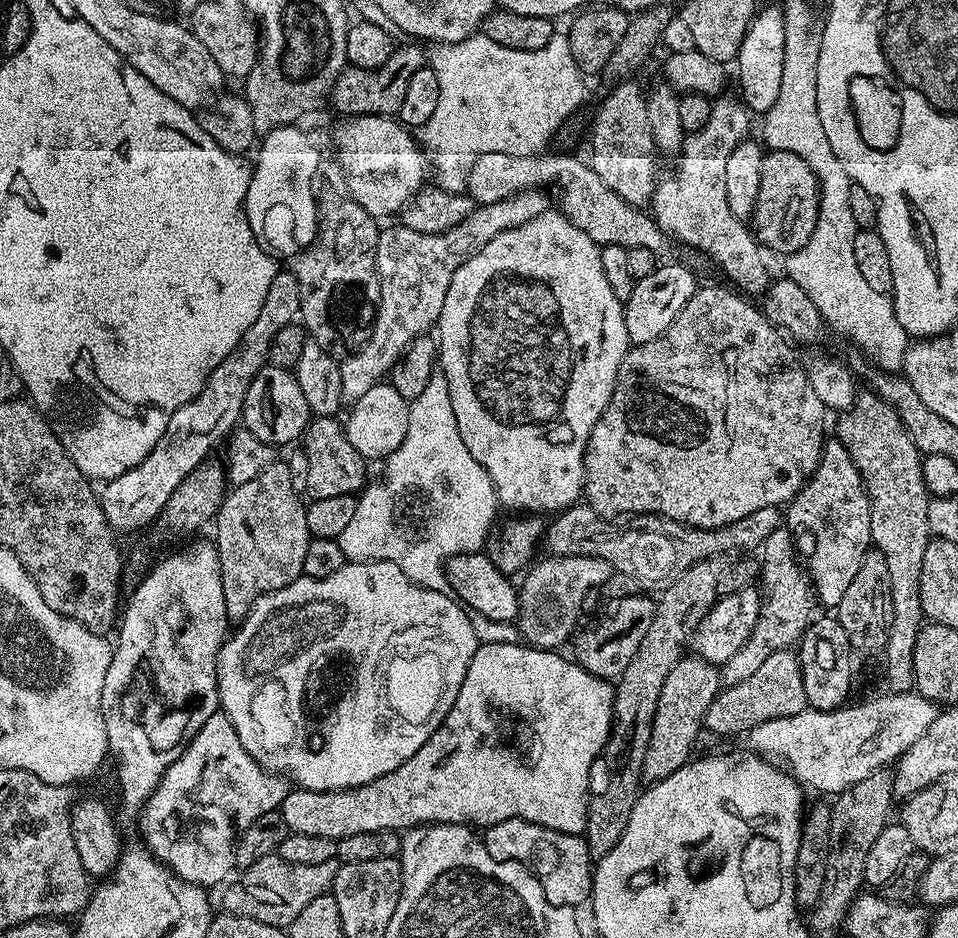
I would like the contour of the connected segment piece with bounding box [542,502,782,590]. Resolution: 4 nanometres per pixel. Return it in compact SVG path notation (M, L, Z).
M577 502L571 508L564 509L555 517L552 525L545 527L542 532L543 547L548 547L547 555L566 556L584 555L608 560L613 570L629 575L636 580L637 585L655 590L663 590L678 578L694 562L702 562L706 558L715 556L731 557L733 554L748 554L751 548L759 549L774 534L776 528L781 527L782 512L779 507L754 510L754 514L746 514L746 518L738 518L738 522L730 522L726 526L717 528L691 528L688 524L680 524L676 520L668 520L665 516L645 516L643 514L625 519L621 522L616 518L599 516L587 502Z

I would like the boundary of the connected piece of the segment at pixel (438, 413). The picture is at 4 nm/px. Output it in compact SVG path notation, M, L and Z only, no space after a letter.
M443 375L433 376L426 390L411 401L405 440L387 456L382 466L384 477L380 484L369 483L359 493L354 515L340 535L345 561L353 564L365 564L371 560L394 562L394 566L398 566L398 570L402 570L413 584L435 592L448 592L448 560L458 554L481 551L489 543L490 533L497 523L498 501L490 474L486 474L481 464L474 462L474 454L470 454L470 450L466 450L466 442L462 442Z

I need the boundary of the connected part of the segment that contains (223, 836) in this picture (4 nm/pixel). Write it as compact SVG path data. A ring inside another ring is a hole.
M218 710L206 718L206 726L194 734L188 747L169 766L166 774L162 774L158 786L148 795L139 813L140 832L145 840L143 843L160 863L186 882L201 886L223 885L236 868L236 842L240 833L247 830L255 820L262 818L262 814L277 811L289 791L289 781L283 775L273 774L263 768L244 749L230 718L223 710Z

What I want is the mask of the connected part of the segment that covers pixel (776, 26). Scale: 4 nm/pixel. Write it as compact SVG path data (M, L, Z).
M761 7L756 17L750 22L750 30L746 30L746 38L742 38L742 46L734 61L736 76L740 79L738 96L749 113L768 112L770 106L774 104L774 98L778 98L778 90L782 88L785 44L786 30L783 11L779 7Z

